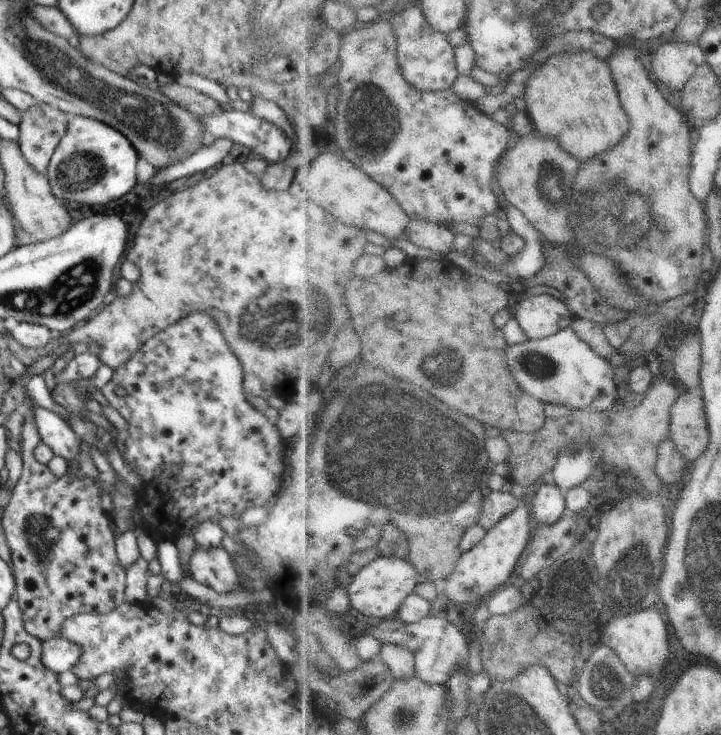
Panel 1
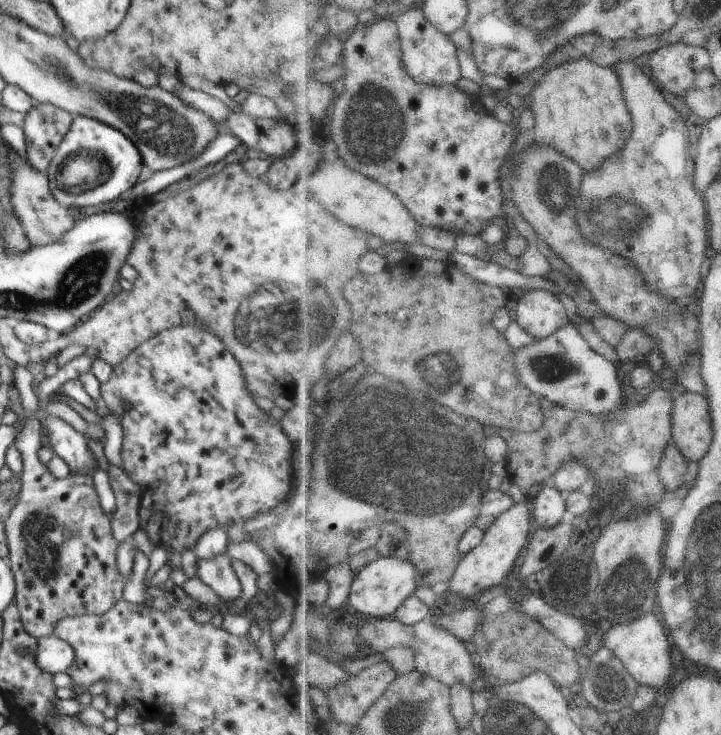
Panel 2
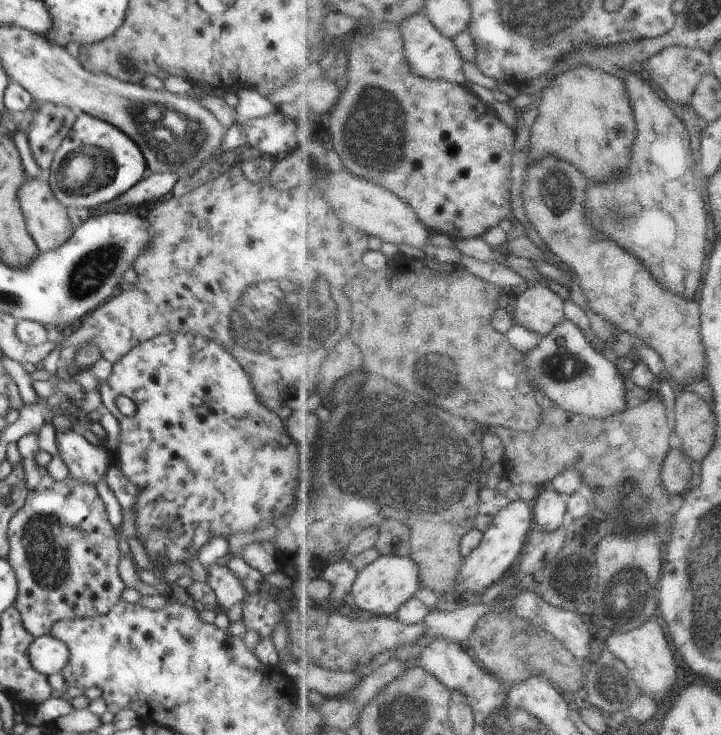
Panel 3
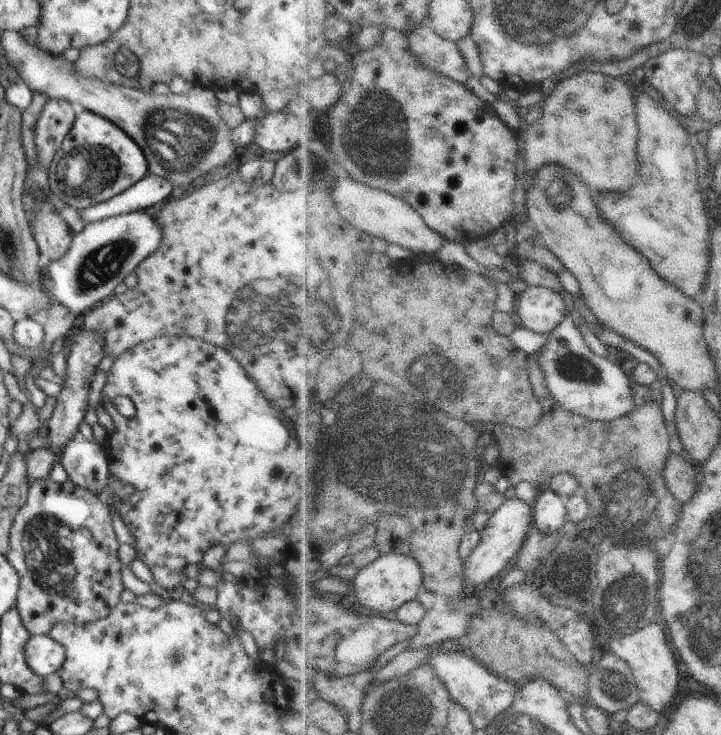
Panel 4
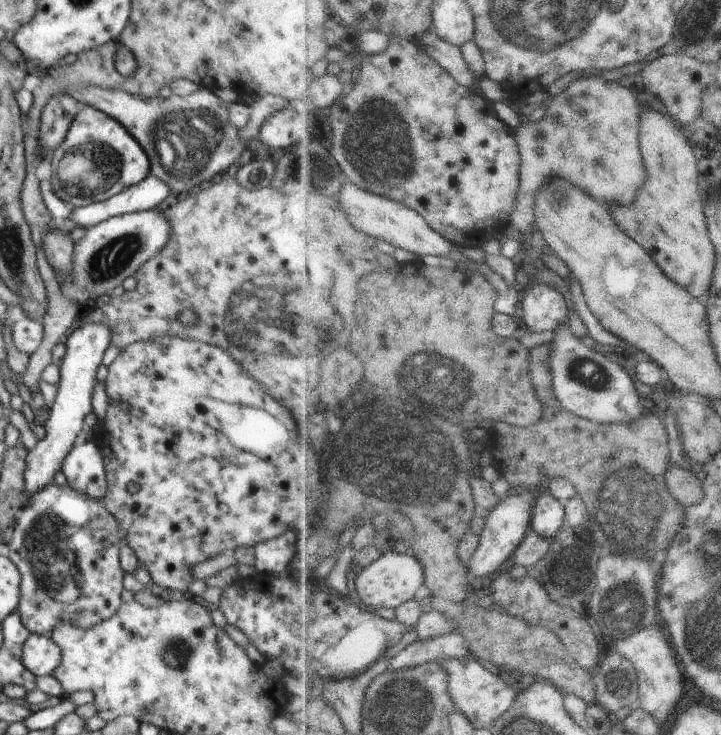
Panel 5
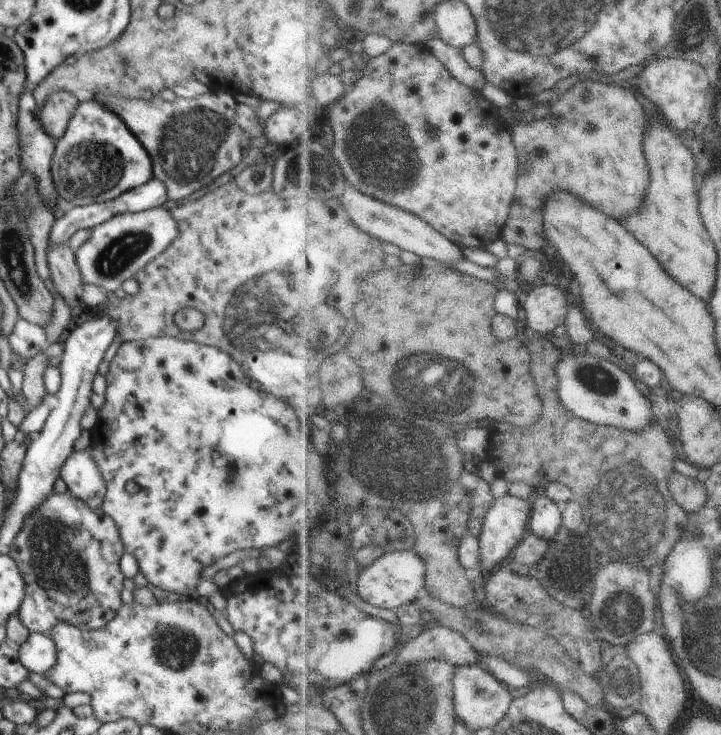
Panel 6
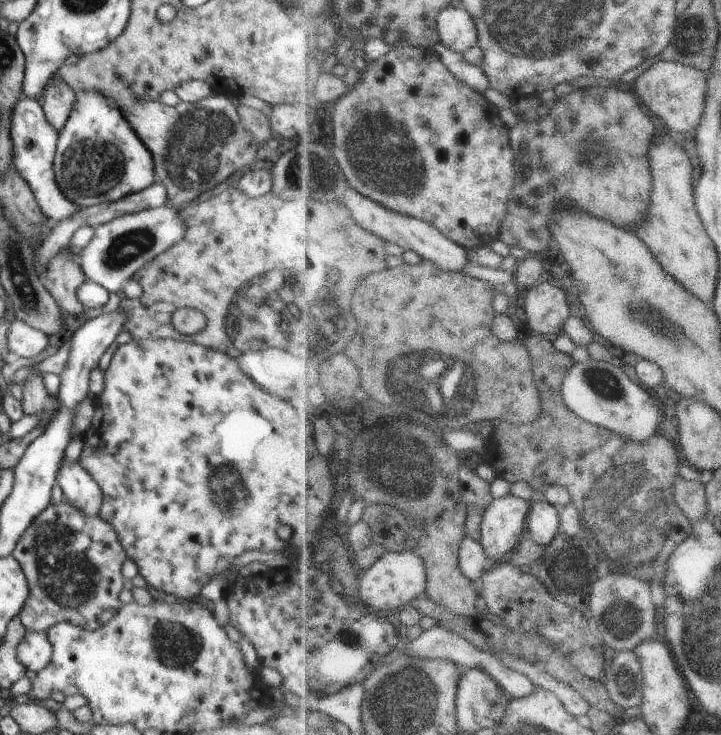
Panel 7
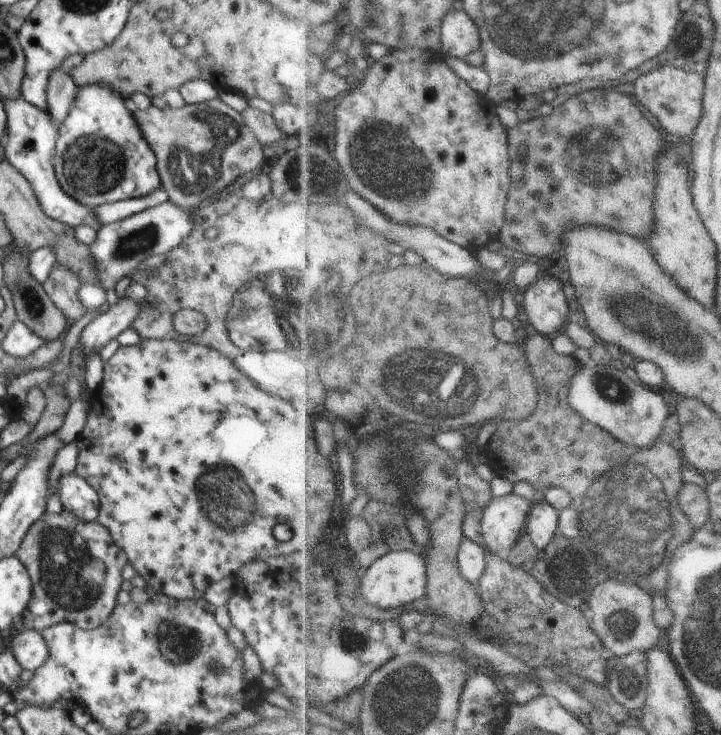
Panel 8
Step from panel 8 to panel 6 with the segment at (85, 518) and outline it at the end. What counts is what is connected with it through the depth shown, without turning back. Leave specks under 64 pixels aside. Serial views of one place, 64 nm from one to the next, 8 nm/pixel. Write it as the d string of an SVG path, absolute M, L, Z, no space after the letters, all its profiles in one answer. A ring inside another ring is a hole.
M90 449L76 450L64 462L60 477L67 491L88 504L90 510L101 508L106 494L106 482L100 476L100 468L92 458Z

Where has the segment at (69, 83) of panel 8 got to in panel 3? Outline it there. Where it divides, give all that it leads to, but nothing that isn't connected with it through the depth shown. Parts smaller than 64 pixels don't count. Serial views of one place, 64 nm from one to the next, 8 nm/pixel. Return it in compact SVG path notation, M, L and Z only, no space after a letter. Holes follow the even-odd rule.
M54 103L37 105L36 114L28 128L27 139L35 163L47 173L54 154L70 132L77 111Z

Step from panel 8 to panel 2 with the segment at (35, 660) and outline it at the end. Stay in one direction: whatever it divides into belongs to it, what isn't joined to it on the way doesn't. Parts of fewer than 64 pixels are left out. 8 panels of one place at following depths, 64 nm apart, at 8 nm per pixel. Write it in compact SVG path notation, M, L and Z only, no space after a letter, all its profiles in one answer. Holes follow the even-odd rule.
M56 635L40 637L36 642L36 666L55 675L65 672L74 662L74 648Z

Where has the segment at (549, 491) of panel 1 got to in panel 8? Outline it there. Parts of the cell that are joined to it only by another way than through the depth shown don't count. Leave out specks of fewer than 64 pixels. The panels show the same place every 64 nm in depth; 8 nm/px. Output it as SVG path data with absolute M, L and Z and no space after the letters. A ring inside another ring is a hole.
M544 499L538 501L536 509L531 511L526 531L529 532L540 551L548 549L548 546L555 541L560 532L561 514L560 510Z

